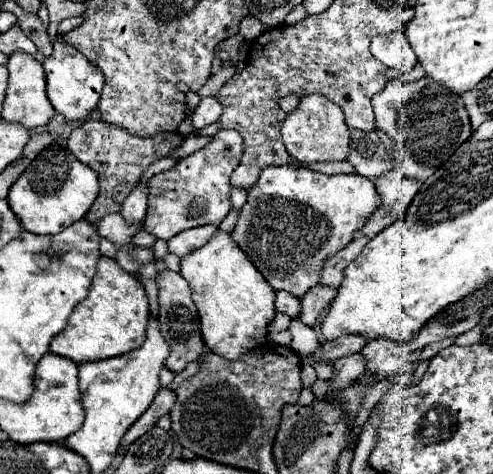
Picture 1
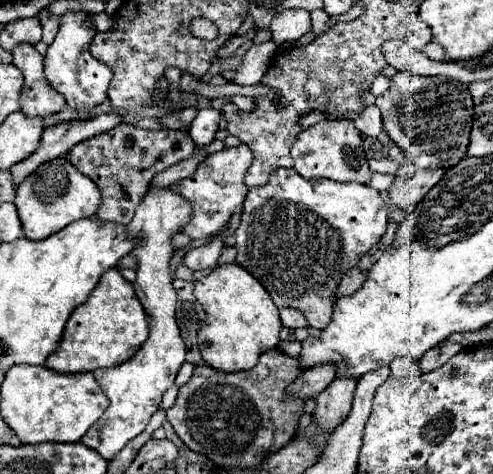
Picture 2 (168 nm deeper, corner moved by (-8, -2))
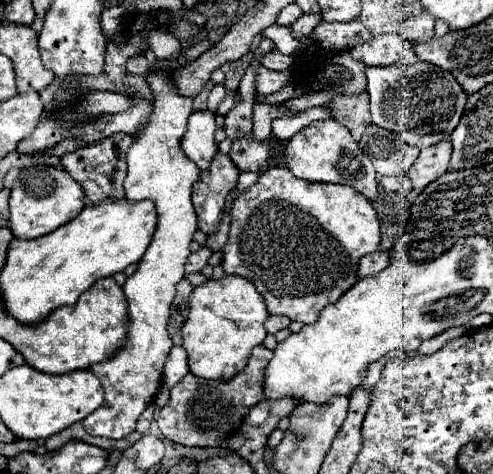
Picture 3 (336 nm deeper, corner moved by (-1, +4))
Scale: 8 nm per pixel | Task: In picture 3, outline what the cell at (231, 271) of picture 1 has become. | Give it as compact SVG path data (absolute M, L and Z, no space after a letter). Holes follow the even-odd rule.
M223 277L219 281L209 279L191 293L189 317L181 329L183 347L189 359L189 373L199 379L229 381L237 375L251 355L251 349L261 345L267 331L263 327L269 317L263 297L243 277Z

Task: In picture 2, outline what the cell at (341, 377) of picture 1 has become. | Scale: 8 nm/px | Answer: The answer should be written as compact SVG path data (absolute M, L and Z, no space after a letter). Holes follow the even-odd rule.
M340 377L334 379L318 397L318 407L314 411L316 421L324 427L324 431L332 431L336 429L336 425L340 425L350 407L352 407L352 395L356 389L358 379L356 377Z

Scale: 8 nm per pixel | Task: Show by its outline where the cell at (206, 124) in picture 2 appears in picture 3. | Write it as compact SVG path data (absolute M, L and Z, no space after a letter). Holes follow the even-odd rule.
M195 111L189 117L187 133L181 141L181 147L185 155L201 169L209 169L211 159L217 153L217 141L215 141L215 115L211 111Z

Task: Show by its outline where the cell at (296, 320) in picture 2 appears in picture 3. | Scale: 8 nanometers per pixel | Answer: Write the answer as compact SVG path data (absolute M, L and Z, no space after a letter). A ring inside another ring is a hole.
M271 315L267 321L265 321L265 329L267 329L267 333L271 333L271 335L275 335L277 331L281 331L281 329L287 329L289 327L289 319L287 317L281 317L281 315Z

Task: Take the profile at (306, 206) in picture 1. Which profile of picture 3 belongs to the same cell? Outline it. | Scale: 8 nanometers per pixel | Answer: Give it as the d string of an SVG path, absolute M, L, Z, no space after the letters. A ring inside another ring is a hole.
M269 169L265 173L261 173L261 177L257 179L255 185L251 185L249 189L245 189L233 203L231 207L231 231L229 231L229 241L223 249L223 269L225 275L239 275L249 279L257 291L263 295L265 303L267 303L267 311L269 315L285 315L291 321L301 321L301 323L315 323L321 309L335 303L345 291L349 291L357 281L357 267L361 257L365 257L367 253L373 253L379 249L379 219L377 213L373 209L373 205L369 201L365 201L365 197L361 197L361 193L357 193L355 189L349 189L345 185L309 185L307 181L301 181L297 177L293 177L293 173L289 173L289 169Z

